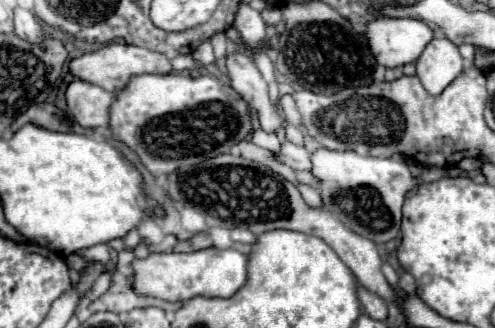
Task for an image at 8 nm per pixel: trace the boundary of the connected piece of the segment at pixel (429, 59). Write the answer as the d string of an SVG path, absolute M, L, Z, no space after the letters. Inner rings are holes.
M434 38L426 50L422 52L420 60L416 62L418 78L422 86L438 96L464 72L464 58L458 52L458 46L444 38Z

